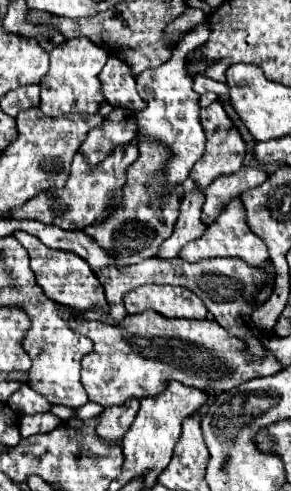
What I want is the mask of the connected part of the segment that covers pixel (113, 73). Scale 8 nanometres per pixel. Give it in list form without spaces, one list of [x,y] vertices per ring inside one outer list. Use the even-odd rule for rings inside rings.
[[[110,56],[100,72],[100,82],[108,104],[128,108],[132,112],[140,112],[146,106],[136,92],[136,80],[130,76],[128,66],[122,60]]]

